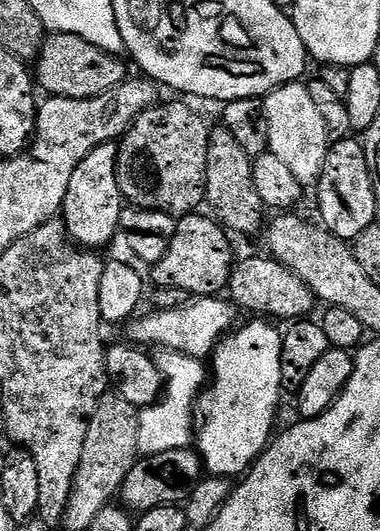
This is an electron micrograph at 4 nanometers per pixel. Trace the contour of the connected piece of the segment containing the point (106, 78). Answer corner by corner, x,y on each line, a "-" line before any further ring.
56,31
44,38
39,58
33,67
33,75
38,86
47,90
48,96
56,95
70,99
101,97
101,93
109,93
109,89
121,85
124,79
128,78
128,64
123,64
123,61
118,55
97,49
97,45
89,45
85,37

